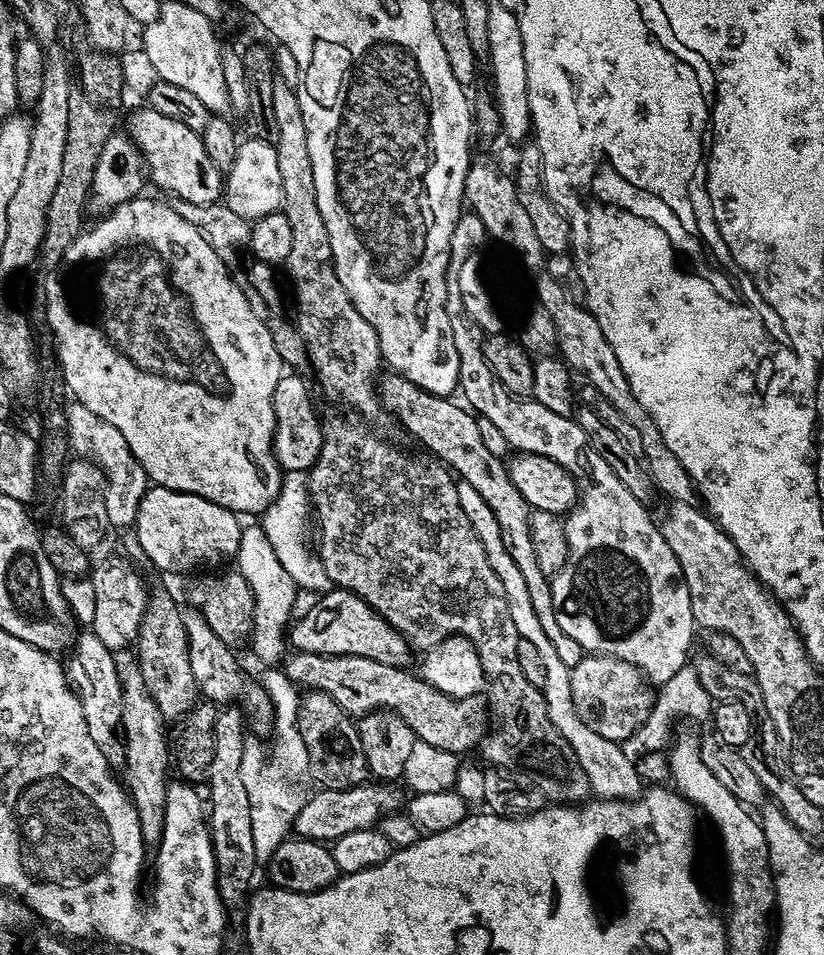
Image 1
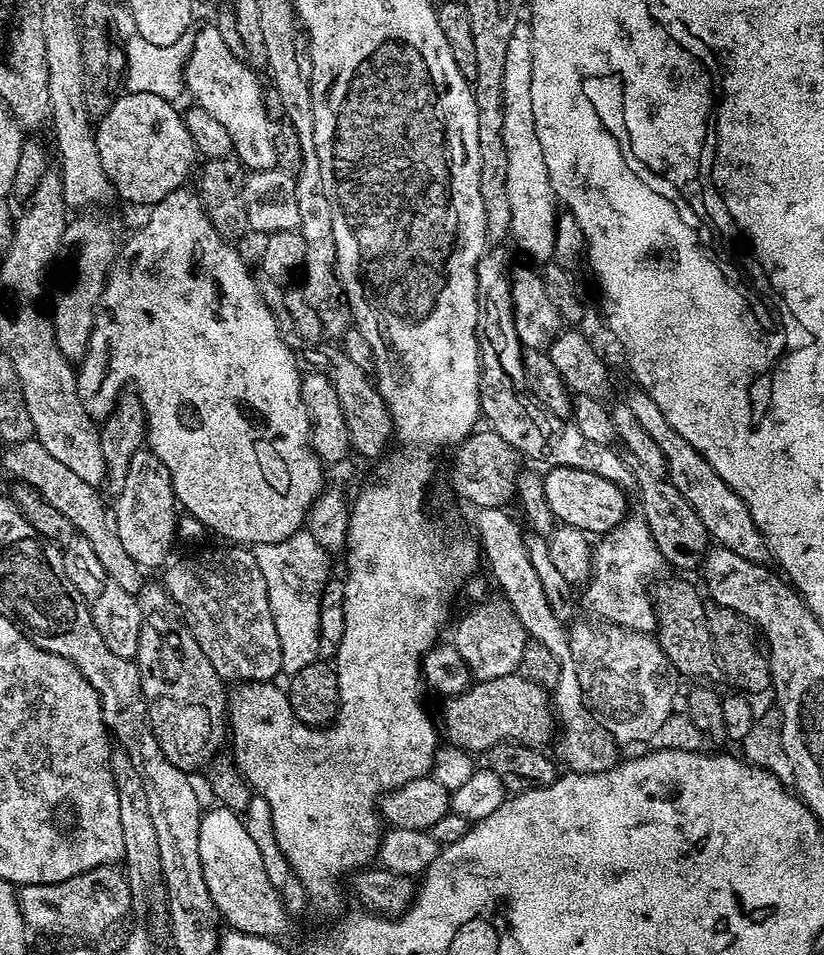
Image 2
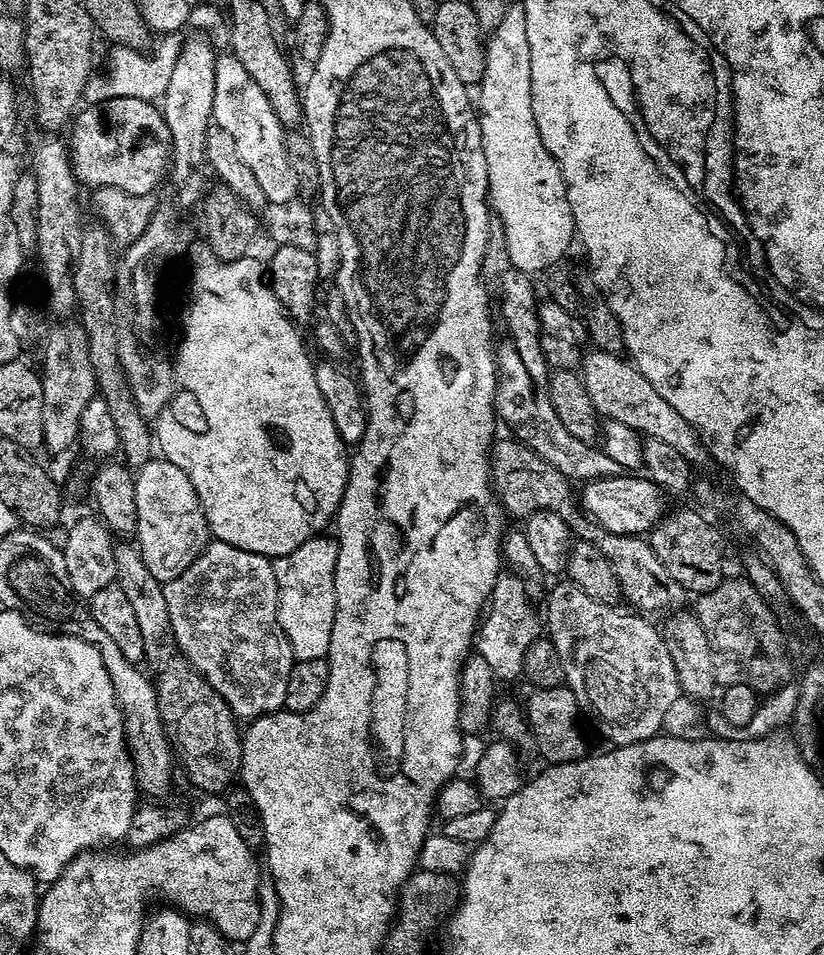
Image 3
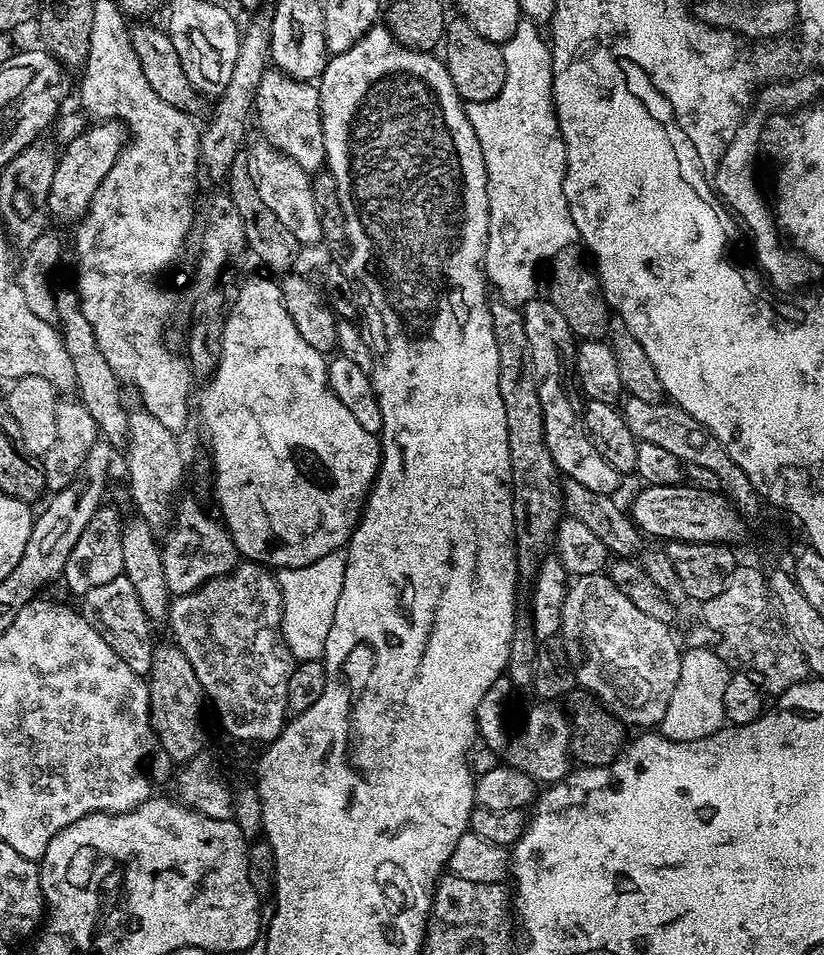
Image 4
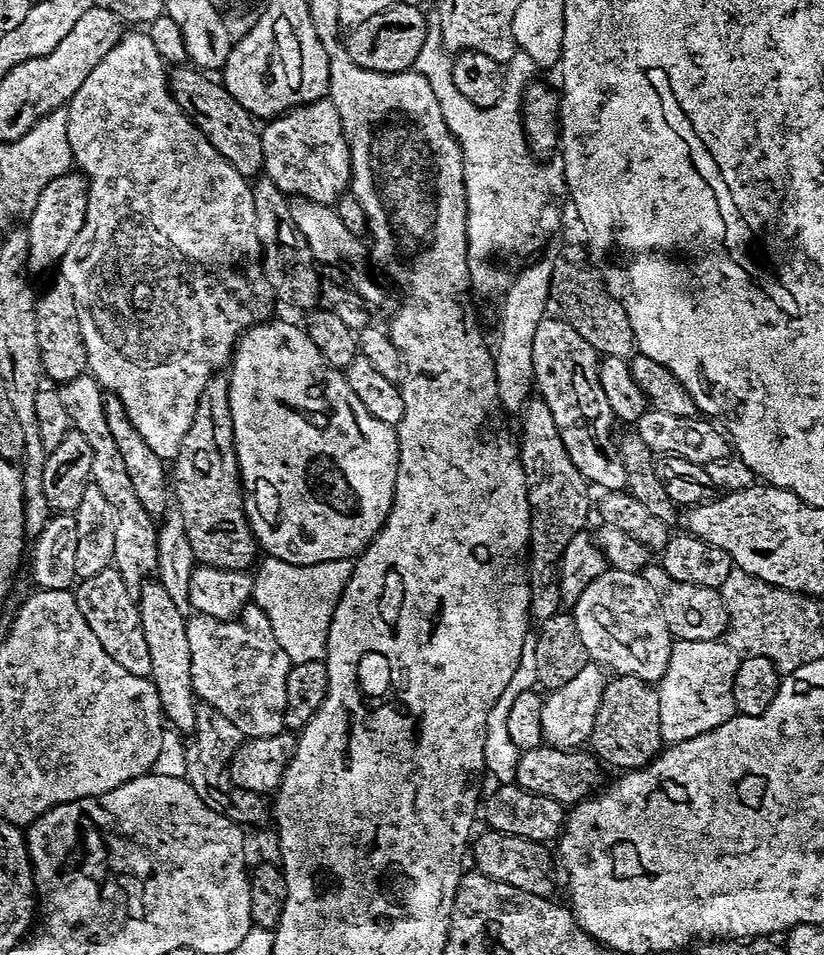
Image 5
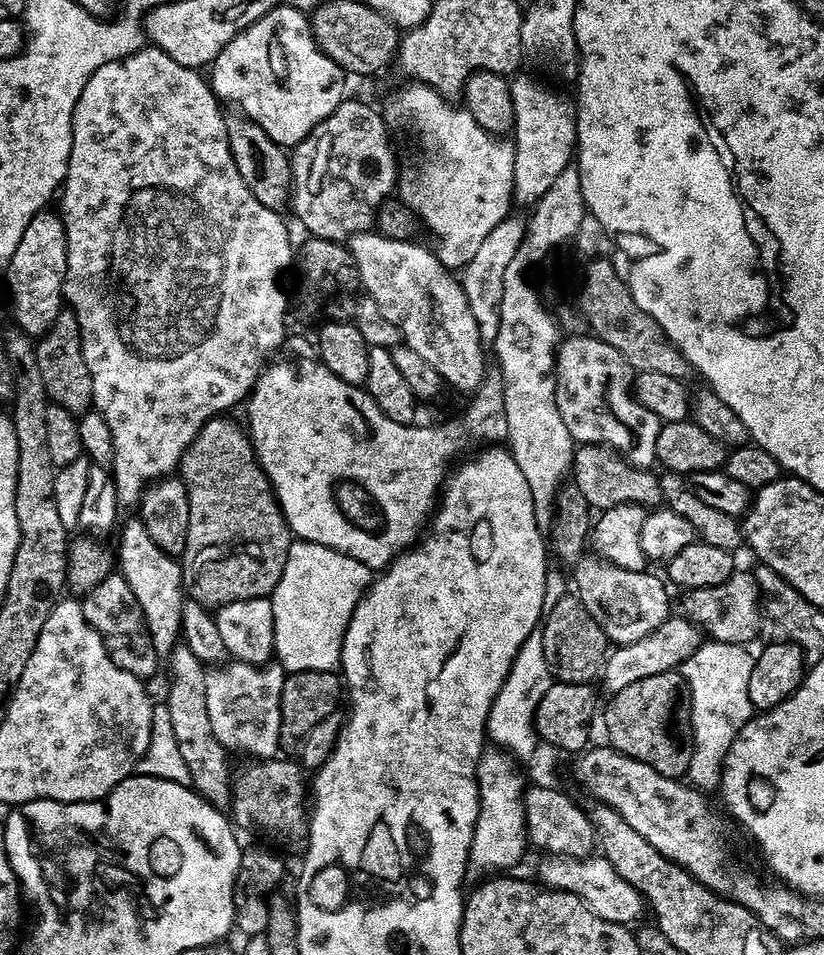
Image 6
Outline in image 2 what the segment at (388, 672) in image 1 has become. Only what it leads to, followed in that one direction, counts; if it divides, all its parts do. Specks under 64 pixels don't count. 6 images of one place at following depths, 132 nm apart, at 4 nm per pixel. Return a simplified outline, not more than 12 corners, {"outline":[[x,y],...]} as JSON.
{"outline":[[476,680],[443,701],[442,736],[469,754],[504,741],[544,750],[549,689]]}

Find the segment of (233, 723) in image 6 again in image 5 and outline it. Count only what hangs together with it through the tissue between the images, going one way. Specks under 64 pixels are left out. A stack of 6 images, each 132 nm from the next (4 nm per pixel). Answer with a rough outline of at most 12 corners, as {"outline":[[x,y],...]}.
{"outline":[[254,602],[187,617],[197,697],[241,737],[285,731],[292,659]]}

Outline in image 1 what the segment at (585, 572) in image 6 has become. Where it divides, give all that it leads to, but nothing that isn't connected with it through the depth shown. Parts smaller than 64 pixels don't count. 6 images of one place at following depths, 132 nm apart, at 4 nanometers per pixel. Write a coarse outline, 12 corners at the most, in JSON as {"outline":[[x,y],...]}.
{"outline":[[586,654],[571,669],[582,722],[623,742],[654,692],[622,658]]}

